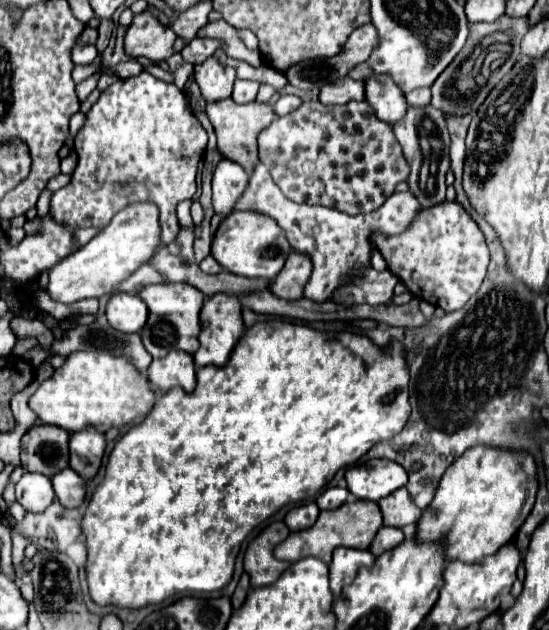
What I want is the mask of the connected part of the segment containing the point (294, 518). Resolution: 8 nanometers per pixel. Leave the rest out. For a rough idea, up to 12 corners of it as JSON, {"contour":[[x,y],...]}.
{"contour":[[314,502],[290,510],[284,522],[292,532],[316,522]]}

